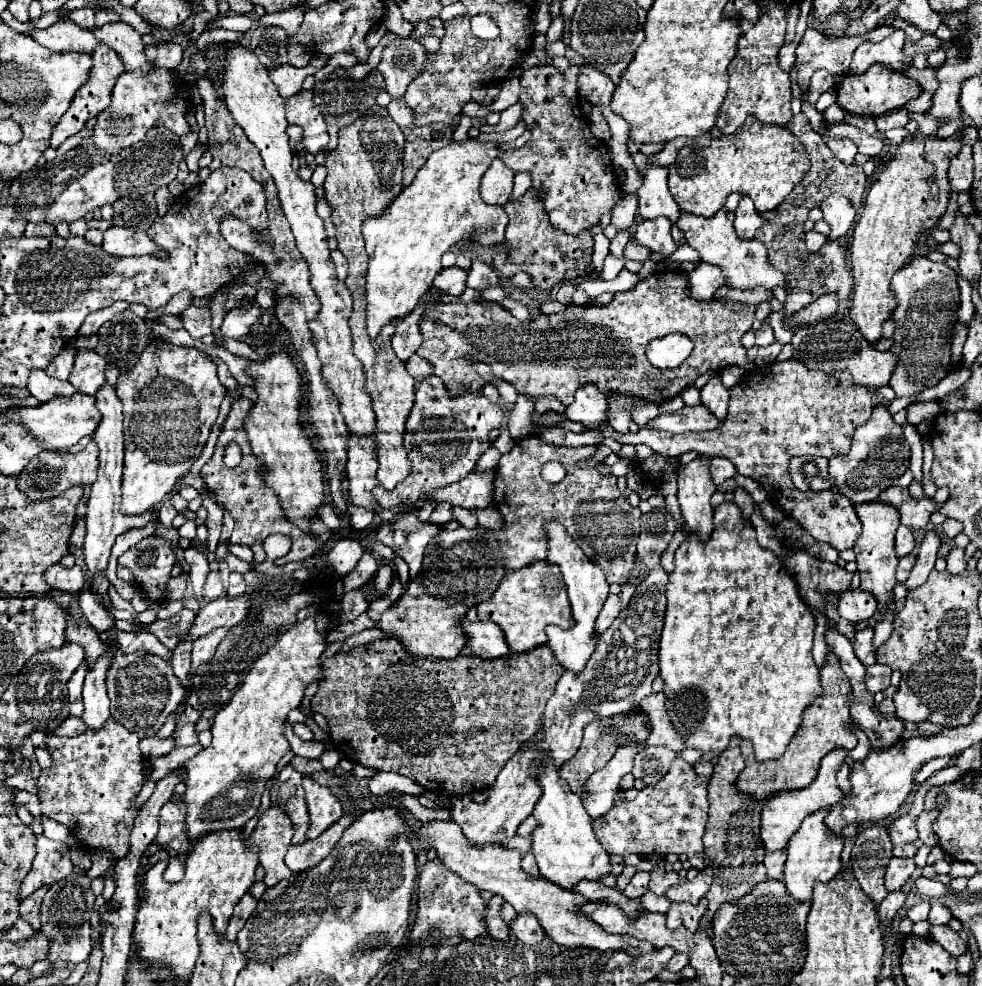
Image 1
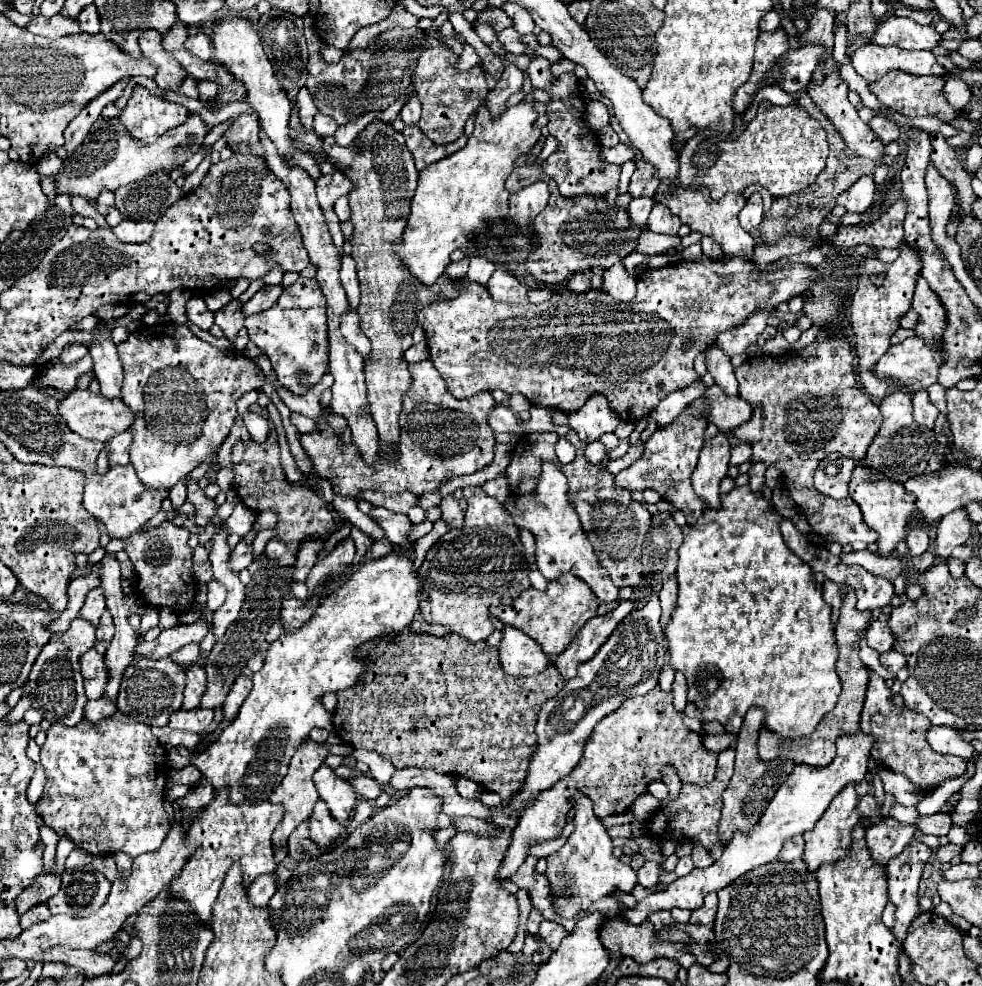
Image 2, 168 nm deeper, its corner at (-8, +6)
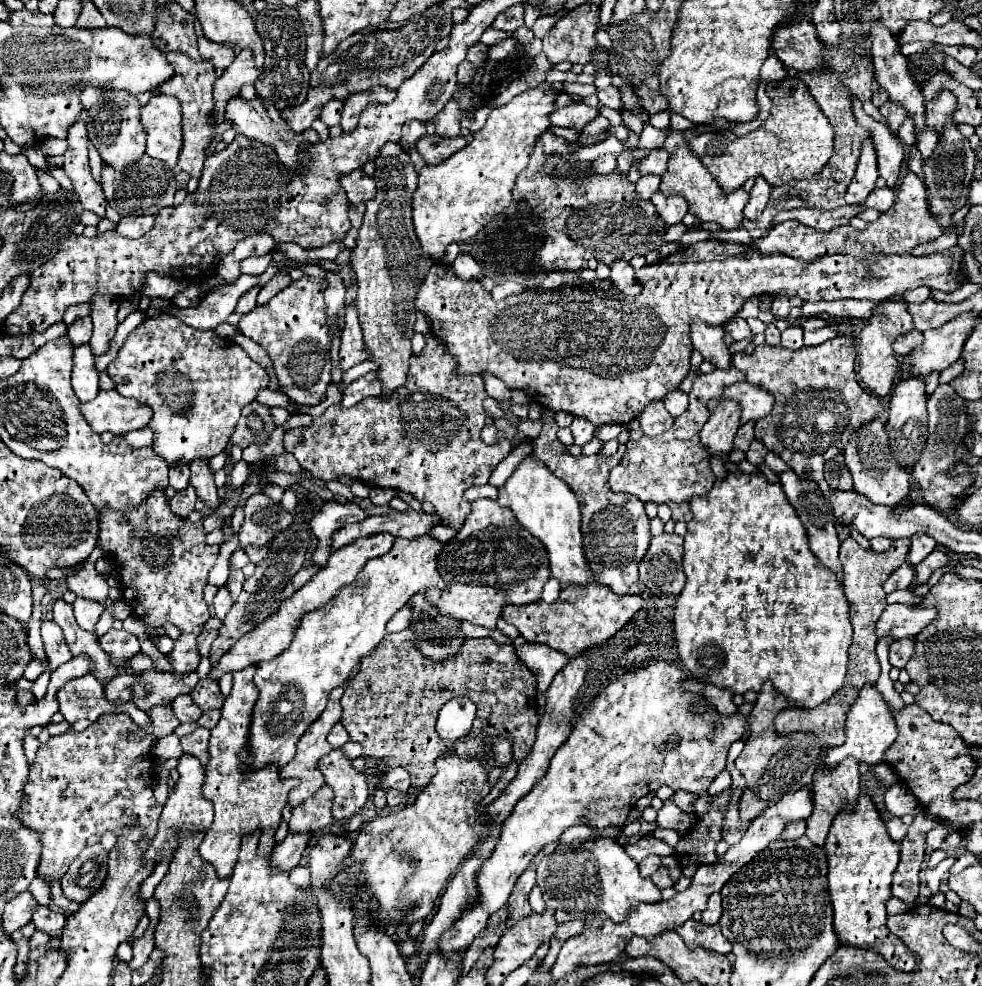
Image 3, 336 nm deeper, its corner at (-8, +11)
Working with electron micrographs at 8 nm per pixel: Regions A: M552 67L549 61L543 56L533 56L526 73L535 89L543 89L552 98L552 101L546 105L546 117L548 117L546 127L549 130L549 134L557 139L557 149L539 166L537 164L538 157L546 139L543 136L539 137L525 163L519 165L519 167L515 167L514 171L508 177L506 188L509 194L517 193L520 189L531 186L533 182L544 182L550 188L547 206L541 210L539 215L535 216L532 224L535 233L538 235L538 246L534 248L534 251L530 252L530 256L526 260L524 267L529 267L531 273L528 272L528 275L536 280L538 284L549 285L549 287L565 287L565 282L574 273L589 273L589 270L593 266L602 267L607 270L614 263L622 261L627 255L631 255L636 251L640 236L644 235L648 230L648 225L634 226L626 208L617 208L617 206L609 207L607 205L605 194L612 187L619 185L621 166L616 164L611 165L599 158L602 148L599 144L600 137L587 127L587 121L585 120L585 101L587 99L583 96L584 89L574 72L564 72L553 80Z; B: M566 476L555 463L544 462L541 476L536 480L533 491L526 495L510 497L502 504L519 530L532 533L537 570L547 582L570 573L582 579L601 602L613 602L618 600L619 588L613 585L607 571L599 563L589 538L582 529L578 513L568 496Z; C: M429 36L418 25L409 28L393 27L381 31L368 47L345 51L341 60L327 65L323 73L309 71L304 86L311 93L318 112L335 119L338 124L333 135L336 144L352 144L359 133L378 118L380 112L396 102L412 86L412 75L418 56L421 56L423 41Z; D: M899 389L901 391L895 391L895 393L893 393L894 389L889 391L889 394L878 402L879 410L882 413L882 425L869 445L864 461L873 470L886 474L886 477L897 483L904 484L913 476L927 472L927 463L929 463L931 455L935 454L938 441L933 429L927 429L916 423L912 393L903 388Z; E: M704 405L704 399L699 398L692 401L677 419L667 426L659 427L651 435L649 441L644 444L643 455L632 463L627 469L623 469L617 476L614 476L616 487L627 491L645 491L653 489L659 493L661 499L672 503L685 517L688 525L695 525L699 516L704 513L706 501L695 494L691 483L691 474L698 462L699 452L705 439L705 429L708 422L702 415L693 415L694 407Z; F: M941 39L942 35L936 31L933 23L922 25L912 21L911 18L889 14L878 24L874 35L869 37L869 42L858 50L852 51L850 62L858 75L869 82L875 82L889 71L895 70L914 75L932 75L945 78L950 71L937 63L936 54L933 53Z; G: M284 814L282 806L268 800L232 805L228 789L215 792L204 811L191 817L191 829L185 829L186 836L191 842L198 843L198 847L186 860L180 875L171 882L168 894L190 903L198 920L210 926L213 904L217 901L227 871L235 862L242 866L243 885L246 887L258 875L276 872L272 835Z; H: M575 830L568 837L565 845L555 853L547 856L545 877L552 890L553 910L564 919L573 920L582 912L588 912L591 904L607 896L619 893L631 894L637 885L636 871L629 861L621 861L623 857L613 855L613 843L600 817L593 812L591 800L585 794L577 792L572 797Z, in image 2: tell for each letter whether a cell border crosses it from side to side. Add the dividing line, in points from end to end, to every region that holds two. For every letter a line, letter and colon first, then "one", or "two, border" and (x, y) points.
A: two, border (540, 166), (542, 172), (556, 184), (556, 189), (565, 197), (580, 194), (604, 196)
B: one
C: two, border (379, 112), (376, 109), (370, 110), (338, 126)
D: one
E: one
F: two, border (869, 42), (872, 41), (883, 46), (894, 45), (907, 50), (923, 49), (932, 52)
G: one
H: one

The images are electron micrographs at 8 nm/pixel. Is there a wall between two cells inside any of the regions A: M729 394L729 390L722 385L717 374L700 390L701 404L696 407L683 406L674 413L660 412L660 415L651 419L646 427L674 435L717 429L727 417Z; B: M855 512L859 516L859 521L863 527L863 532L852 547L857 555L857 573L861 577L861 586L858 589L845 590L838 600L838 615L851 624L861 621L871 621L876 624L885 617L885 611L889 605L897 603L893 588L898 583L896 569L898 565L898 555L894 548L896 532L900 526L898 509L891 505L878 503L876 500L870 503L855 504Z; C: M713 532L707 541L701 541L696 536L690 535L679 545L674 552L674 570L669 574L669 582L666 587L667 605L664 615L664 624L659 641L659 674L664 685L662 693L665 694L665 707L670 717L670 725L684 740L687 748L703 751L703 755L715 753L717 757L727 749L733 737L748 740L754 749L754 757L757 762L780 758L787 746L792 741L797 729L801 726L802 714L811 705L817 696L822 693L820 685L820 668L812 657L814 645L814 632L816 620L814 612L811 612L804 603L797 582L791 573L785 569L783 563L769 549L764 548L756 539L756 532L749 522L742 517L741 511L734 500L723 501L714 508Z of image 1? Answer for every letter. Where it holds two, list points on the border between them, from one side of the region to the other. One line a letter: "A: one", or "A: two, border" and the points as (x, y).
A: two, border (700, 404), (711, 413), (721, 422)
B: two, border (860, 589), (870, 592), (876, 603), (876, 610), (871, 620)
C: one

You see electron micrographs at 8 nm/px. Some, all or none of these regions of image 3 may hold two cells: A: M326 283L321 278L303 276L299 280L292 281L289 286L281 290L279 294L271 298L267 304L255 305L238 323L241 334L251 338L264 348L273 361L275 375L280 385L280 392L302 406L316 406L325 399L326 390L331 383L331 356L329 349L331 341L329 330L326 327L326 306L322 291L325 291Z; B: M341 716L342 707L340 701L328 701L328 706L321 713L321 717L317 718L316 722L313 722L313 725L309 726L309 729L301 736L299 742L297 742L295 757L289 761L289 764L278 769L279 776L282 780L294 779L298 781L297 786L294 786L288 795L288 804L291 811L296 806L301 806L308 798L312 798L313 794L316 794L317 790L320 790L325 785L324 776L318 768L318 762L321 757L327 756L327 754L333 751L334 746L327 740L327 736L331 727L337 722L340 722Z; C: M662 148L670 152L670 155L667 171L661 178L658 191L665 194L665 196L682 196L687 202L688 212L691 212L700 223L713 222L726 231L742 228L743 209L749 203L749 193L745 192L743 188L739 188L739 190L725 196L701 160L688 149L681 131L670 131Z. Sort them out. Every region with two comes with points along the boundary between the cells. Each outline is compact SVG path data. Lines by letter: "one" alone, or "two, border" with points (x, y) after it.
A: one
B: one
C: one

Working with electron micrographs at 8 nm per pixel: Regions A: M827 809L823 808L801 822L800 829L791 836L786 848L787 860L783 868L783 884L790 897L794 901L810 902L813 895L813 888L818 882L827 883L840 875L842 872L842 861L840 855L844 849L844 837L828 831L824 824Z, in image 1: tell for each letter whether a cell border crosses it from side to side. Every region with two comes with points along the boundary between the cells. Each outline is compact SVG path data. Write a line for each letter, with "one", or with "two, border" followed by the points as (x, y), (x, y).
A: one

